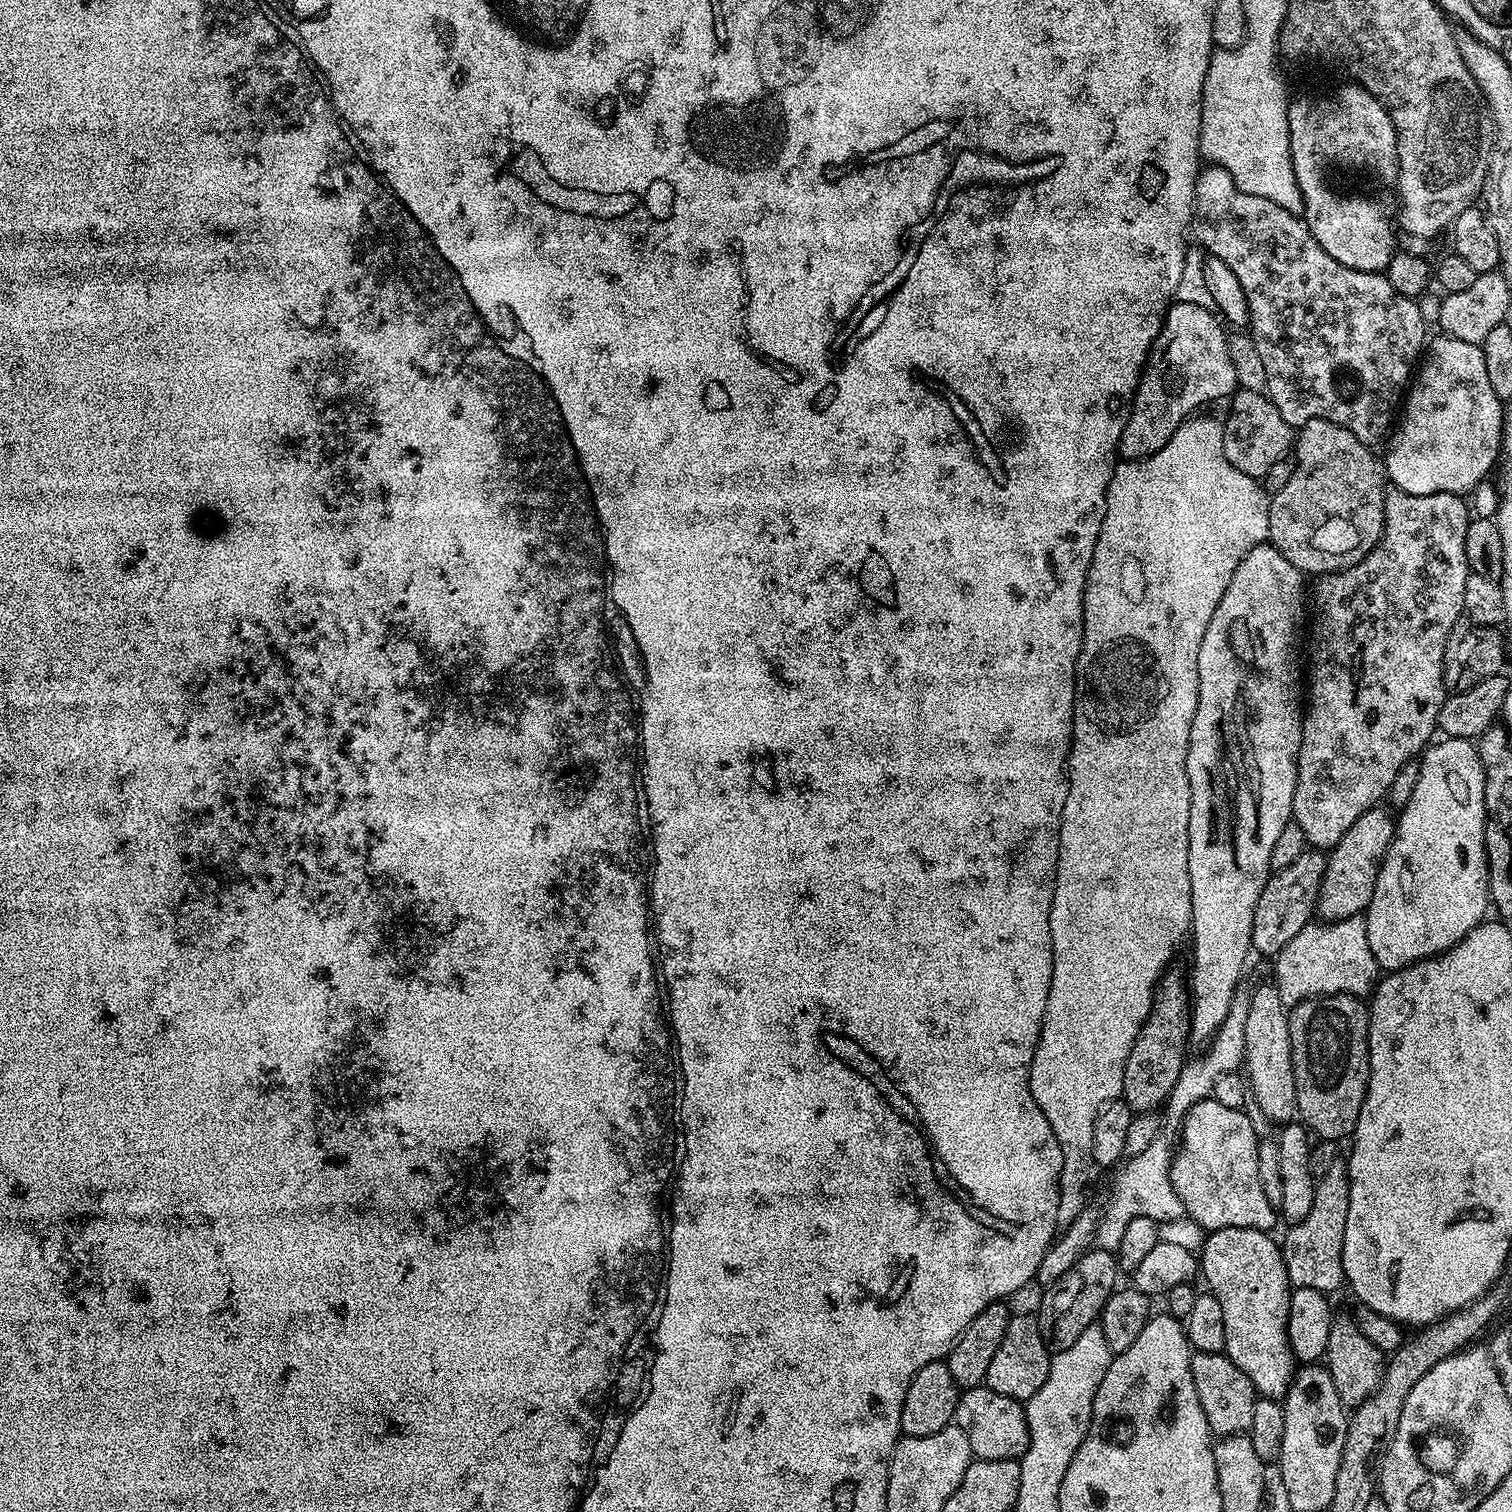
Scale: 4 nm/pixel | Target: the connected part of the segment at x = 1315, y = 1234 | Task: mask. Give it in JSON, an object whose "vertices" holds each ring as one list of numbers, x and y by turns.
{"vertices":[[1338,1158,1326,1174,1316,1180,1314,1206,1302,1222,1291,1225,1282,1239,1288,1283,1292,1288,1309,1288,1332,1294,1339,1284,1345,1283,1342,1270,1342,1238,1346,1238,1346,1210,1350,1210,1350,1182,1348,1165]]}

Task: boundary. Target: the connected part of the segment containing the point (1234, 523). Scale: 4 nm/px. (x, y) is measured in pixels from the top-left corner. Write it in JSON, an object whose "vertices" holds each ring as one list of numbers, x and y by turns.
{"vertices":[[1197,415,1189,418,1174,430,1170,442,1162,446,1154,454,1150,454,1144,460,1121,459,1112,472,1110,486,1106,494,1106,514,1102,518,1102,530,1098,534,1098,542,1094,546,1094,558,1088,567,1088,581,1084,587,1084,646,1080,657,1076,660,1076,697,1074,698,1074,718,1072,719,1072,749,1068,752,1068,793,1066,794,1066,806,1062,810,1062,822,1060,823,1060,849,1058,850,1058,866,1056,867,1056,885,1054,886,1054,902,1050,906,1050,938,1052,939,1052,981,1050,982,1050,994,1046,998,1046,1014,1042,1022,1042,1030,1038,1038,1038,1046,1034,1050,1034,1058,1030,1066,1030,1094,1034,1094,1034,1102,1046,1114,1046,1122,1050,1122,1050,1130,1054,1130,1054,1138,1058,1138,1058,1146,1062,1146,1062,1174,1060,1175,1060,1197,1058,1198,1058,1225,1067,1226,1078,1218,1078,1214,1085,1211,1084,1195,1088,1192,1088,1183,1092,1180,1092,1151,1094,1150,1094,1118,1103,1104,1109,1104,1112,1100,1119,1100,1122,1096,1122,1078,1126,1070,1126,1062,1130,1058,1130,1050,1146,1022,1146,1018,1152,1009,1152,1000,1156,997,1156,986,1164,975,1168,964,1176,956,1176,951,1180,948,1180,943,1187,941,1190,936,1192,926,1192,891,1190,890,1190,838,1188,837,1188,827,1190,826,1190,778,1186,774,1186,754,1190,746,1190,726,1194,722,1194,714,1198,710,1198,646,1202,646,1202,637,1206,634,1206,626,1210,626,1210,618,1214,618,1214,610,1218,610,1218,602,1222,602,1222,594,1226,594,1226,586,1230,586,1230,578,1234,570,1238,570,1238,562,1246,558,1254,546,1265,543,1268,540,1270,530,1270,514,1268,513,1269,493,1262,487,1261,481,1255,476,1242,474,1230,462,1224,453,1224,425,1219,419,1211,420,1208,416]]}

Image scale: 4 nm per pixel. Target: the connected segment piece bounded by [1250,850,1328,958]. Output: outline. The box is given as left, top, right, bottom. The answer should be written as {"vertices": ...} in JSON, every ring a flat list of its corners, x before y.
{"vertices":[[1323,851,1303,852,1286,870,1278,870,1268,877,1262,895,1258,897,1258,906,1254,906,1254,926,1250,926,1250,938,1253,949,1264,956,1275,958,1284,951,1286,942,1294,938,1307,924,1313,923,1316,912,1316,899,1320,896,1320,887,1328,857]]}

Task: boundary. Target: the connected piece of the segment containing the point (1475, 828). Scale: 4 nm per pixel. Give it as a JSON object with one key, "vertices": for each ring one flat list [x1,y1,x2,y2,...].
{"vertices":[[1441,739,1441,744,1433,743,1419,757,1420,773,1418,786,1414,786,1414,794,1410,794,1410,802,1399,813,1396,820,1396,834,1392,837,1388,852,1378,870,1378,878,1374,886,1374,898,1370,898,1370,906,1364,916,1366,922,1366,938,1370,942,1370,954,1374,954,1376,964,1385,973,1397,972,1420,960,1429,960,1431,956,1439,956,1447,948,1452,948,1470,934,1479,924,1485,923,1487,912,1490,912,1488,898,1488,863,1486,862,1486,846,1484,845,1484,771,1480,756,1476,753,1476,744,1470,740]]}

